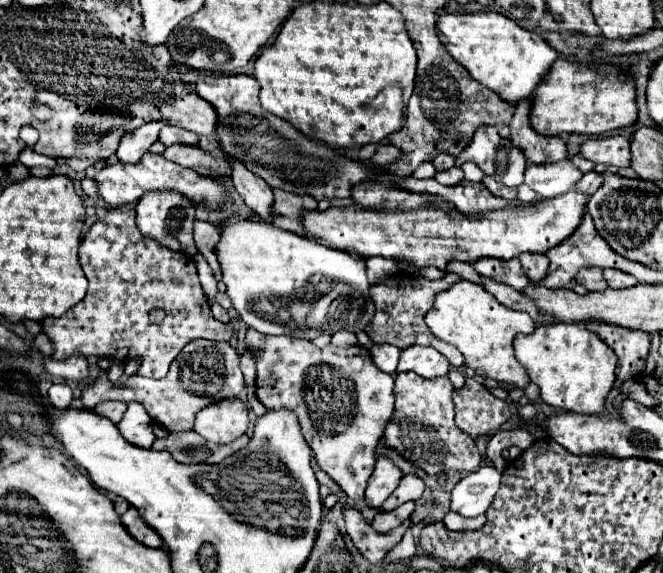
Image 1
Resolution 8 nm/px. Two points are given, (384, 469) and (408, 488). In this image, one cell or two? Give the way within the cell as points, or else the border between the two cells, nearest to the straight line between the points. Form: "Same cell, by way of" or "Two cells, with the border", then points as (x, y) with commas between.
Two cells, with the border (380, 509), (387, 500), (387, 497), (399, 486), (404, 476)

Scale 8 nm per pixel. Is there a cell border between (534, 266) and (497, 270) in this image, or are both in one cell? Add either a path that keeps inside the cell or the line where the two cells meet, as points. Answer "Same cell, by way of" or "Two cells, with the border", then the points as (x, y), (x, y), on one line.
Two cells, with the border (519, 258), (524, 274), (527, 274), (527, 277), (532, 281), (532, 284)

